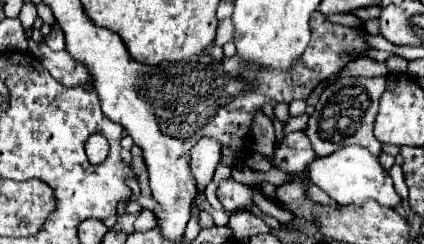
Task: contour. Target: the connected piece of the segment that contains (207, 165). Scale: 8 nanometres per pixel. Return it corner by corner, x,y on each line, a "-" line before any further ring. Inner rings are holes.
201,138
193,148
191,148
191,174
195,178
197,190
203,192
205,186
211,182
213,172
219,162
219,152
221,144
215,138

